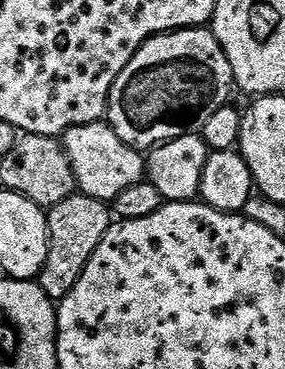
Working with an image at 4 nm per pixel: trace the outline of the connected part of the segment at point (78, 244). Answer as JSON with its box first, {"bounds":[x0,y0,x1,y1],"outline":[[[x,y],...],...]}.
{"bounds":[37,193,113,301],"outline":[[[82,193],[65,197],[61,205],[47,211],[49,225],[49,257],[45,257],[45,265],[37,280],[40,289],[53,301],[66,297],[73,285],[81,281],[81,273],[85,273],[85,265],[97,253],[97,245],[111,228],[113,211],[104,200],[94,199]]]}

